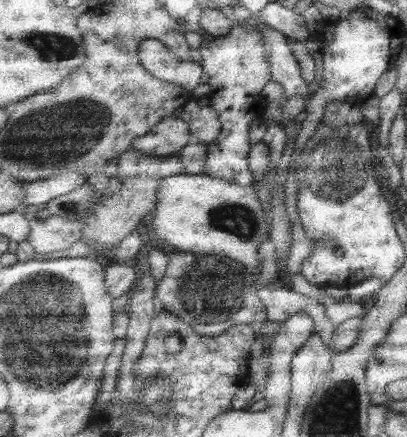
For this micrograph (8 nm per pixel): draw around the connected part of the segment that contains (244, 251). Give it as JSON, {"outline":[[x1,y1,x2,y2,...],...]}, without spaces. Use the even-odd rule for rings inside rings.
{"outline":[[177,174,166,177,158,187,156,211,147,219,153,231,162,243,167,243,180,252,189,251,196,254,213,254,228,257,241,263,249,272,259,268,261,243,269,240,270,222,254,185,242,186,236,183,209,177,205,174]]}

